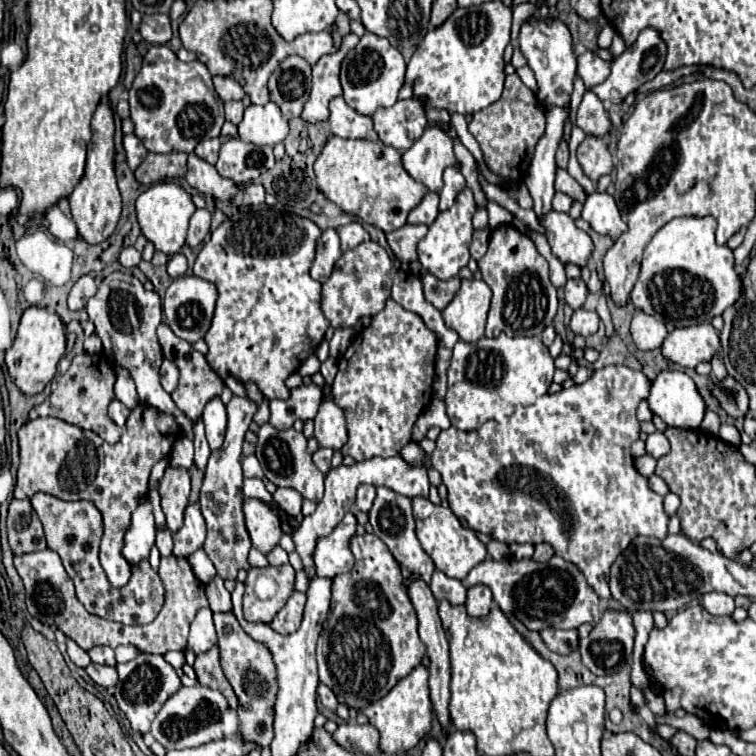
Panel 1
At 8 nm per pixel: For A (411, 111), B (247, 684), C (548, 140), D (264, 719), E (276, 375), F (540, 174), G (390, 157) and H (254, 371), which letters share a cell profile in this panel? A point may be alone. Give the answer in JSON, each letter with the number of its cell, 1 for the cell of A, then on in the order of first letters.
{"A":1,"B":2,"C":3,"D":2,"E":4,"F":3,"G":5,"H":4}

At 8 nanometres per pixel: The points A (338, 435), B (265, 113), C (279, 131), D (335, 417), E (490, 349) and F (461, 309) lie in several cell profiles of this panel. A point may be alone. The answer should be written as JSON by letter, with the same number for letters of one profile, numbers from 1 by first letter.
{"A":1,"B":2,"C":2,"D":1,"E":3,"F":4}

